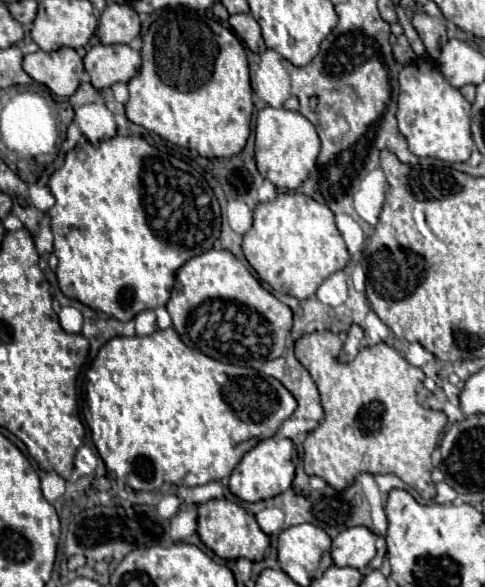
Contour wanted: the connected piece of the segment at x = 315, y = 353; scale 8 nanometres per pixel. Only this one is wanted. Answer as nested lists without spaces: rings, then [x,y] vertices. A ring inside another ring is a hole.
[[[315,331],[303,335],[295,343],[295,357],[313,377],[319,393],[321,403],[325,409],[325,419],[319,423],[315,431],[311,431],[303,443],[305,447],[305,473],[317,475],[325,479],[333,489],[343,491],[353,485],[359,473],[393,473],[411,485],[423,499],[435,499],[435,483],[431,481],[431,453],[435,451],[439,437],[447,425],[447,417],[441,411],[425,409],[417,403],[417,385],[425,379],[425,373],[419,367],[409,365],[399,351],[385,343],[377,343],[373,347],[363,347],[357,359],[349,363],[341,363],[337,353],[333,351],[333,333],[329,331]]]

